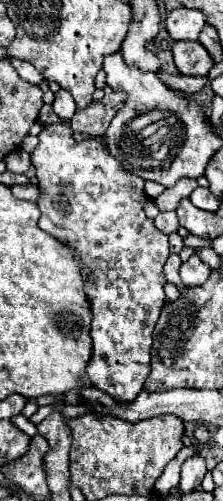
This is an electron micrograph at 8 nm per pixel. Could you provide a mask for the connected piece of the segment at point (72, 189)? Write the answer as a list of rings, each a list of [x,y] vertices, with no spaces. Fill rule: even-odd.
[[[45,125],[39,135],[39,145],[31,153],[33,167],[39,179],[39,227],[67,245],[83,265],[83,287],[91,303],[91,339],[93,355],[85,367],[93,387],[105,387],[105,393],[117,401],[133,401],[151,373],[151,333],[165,303],[163,265],[169,257],[169,239],[159,233],[151,219],[145,215],[145,181],[131,175],[109,153],[101,139],[75,141],[67,125]]]

